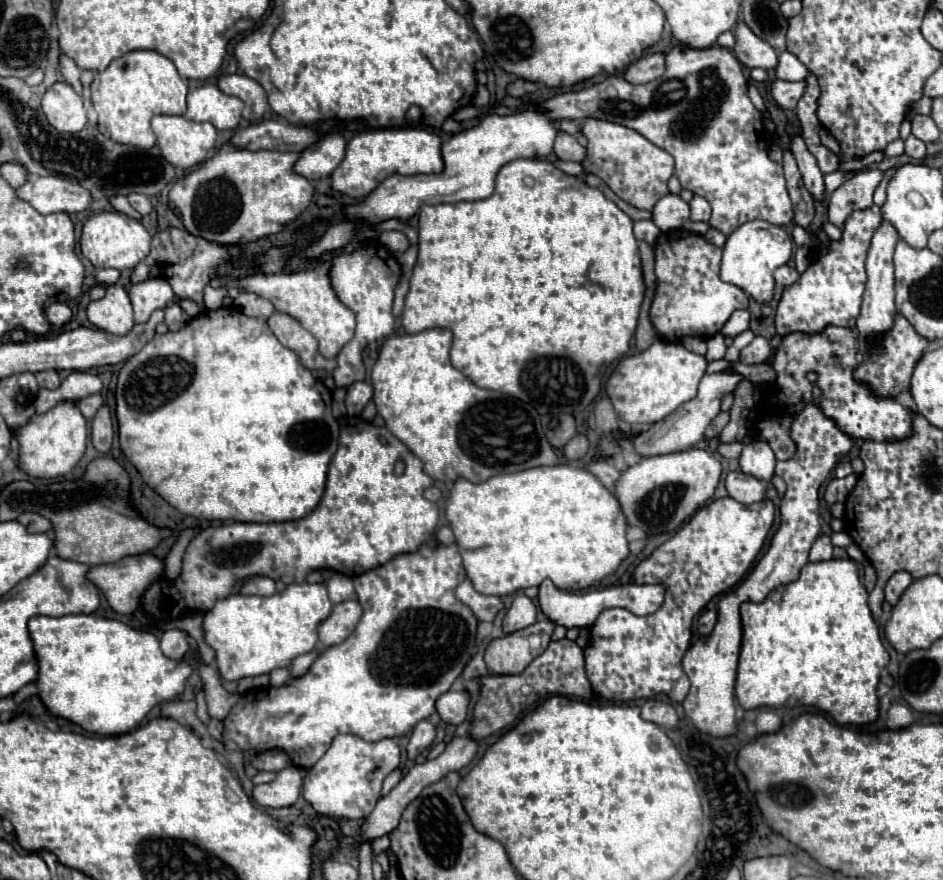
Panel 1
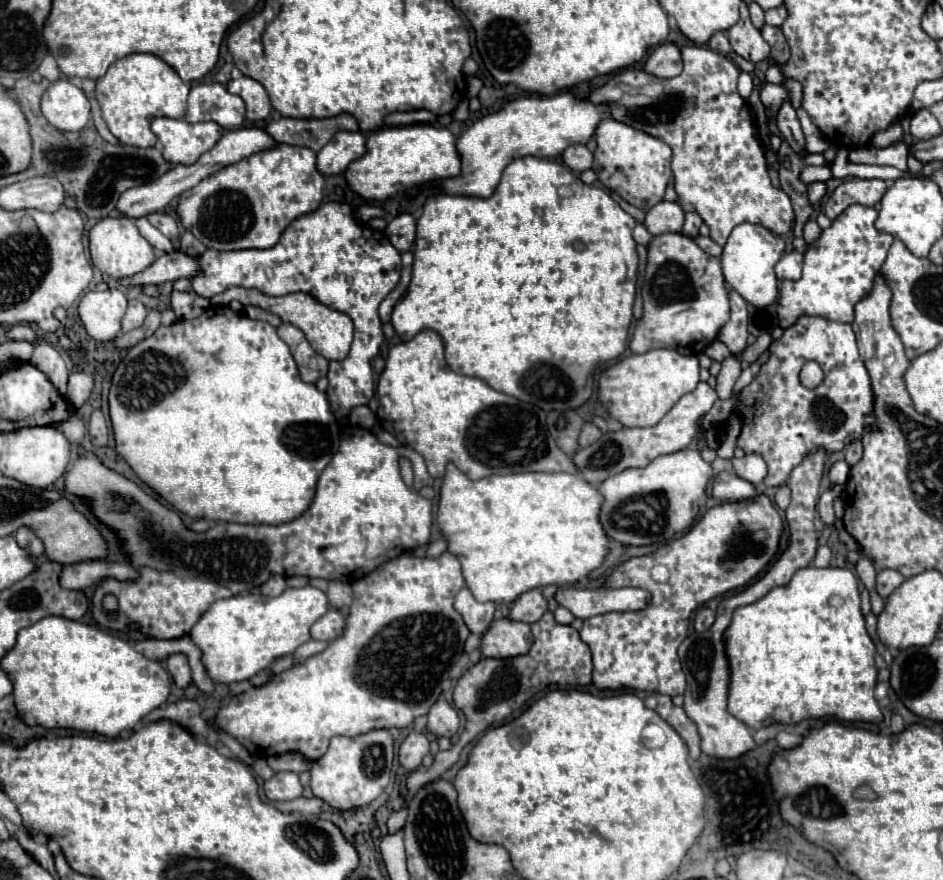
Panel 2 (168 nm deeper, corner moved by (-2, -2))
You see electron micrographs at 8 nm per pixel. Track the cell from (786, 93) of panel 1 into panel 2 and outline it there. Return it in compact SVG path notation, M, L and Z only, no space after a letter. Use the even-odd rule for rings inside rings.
M763 85L761 87L761 103L767 107L767 111L777 113L779 105L789 97L789 93L785 91L783 85Z

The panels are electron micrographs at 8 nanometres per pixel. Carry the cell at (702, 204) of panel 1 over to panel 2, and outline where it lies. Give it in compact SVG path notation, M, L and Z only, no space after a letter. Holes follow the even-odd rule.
M687 213L685 215L685 225L683 225L683 231L681 233L687 235L687 237L691 237L691 239L695 239L697 233L699 233L701 223L703 223L703 219L697 213Z

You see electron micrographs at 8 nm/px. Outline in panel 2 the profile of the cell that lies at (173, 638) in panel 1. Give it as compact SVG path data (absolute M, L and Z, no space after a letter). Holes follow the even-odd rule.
M171 655L167 659L167 669L169 669L177 687L185 689L191 683L191 669L189 669L189 663L187 663L185 655Z

